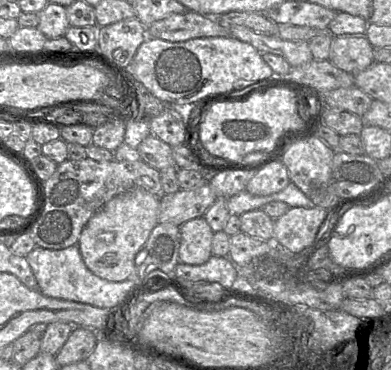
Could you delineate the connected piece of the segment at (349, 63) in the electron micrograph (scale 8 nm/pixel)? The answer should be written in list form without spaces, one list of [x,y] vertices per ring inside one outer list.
[[[365,35],[334,36],[328,60],[344,71],[356,74],[375,62],[374,48]]]

